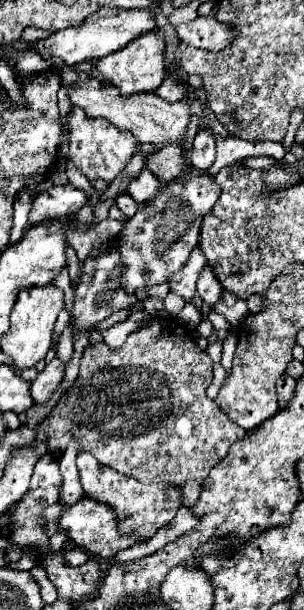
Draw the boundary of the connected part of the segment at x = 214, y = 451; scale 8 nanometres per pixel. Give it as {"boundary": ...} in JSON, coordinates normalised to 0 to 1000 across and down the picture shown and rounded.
{"boundary":[[[503,521],[484,534],[470,534],[464,541],[424,548],[418,561],[391,570],[391,574],[365,574],[352,564],[326,564],[326,570],[299,570],[286,567],[280,577],[273,577],[273,587],[266,587],[266,607],[260,607],[260,616],[247,623],[247,630],[227,636],[227,643],[207,649],[207,659],[194,659],[135,692],[141,705],[155,708],[161,715],[161,744],[174,748],[201,748],[201,741],[214,741],[214,731],[234,718],[253,718],[260,721],[260,738],[286,738],[299,741],[332,761],[359,764],[359,767],[378,767],[385,774],[398,777],[418,777],[418,780],[438,780],[444,787],[457,790],[484,790],[484,793],[530,793],[530,790],[563,790],[563,793],[582,793],[589,803],[595,803],[595,826],[615,830],[615,833],[635,833],[635,826],[648,826],[655,820],[655,810],[661,810],[661,797],[668,797],[668,787],[688,780],[688,770],[747,748],[753,734],[780,725],[780,721],[799,721],[813,715],[813,708],[799,702],[786,702],[773,692],[760,692],[727,672],[720,666],[688,656],[674,649],[674,639],[681,633],[701,626],[701,593],[694,587],[681,584],[681,577],[668,577],[628,554],[628,548],[589,534],[582,528],[569,525],[530,525],[530,521]]]}

